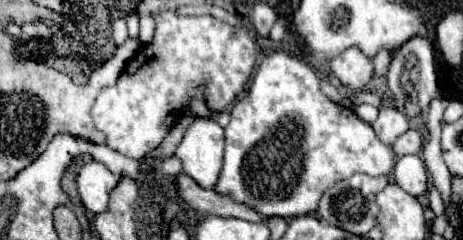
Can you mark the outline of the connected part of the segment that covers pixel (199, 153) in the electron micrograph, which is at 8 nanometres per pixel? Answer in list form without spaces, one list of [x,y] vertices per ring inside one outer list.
[[[194,119],[176,149],[182,171],[200,187],[212,189],[222,171],[224,129],[212,119]]]

